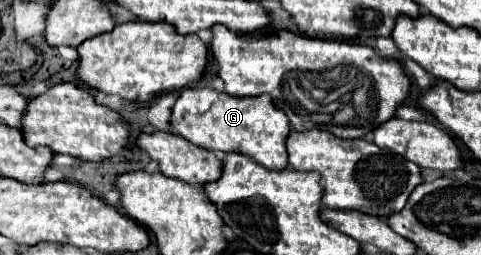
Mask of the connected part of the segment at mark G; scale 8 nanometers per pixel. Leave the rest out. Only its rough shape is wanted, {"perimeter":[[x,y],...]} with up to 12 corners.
{"perimeter":[[186,87],[170,125],[198,147],[288,165],[268,95]]}

